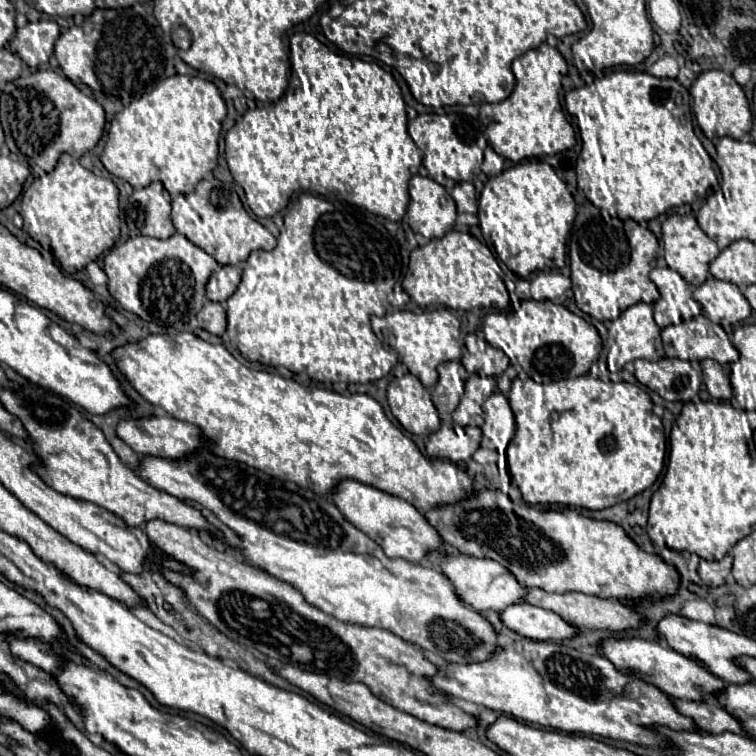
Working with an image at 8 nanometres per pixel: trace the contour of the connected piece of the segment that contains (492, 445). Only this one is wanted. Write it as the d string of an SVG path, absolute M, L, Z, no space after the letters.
M493 393L483 403L483 419L485 419L485 423L481 427L481 445L496 452L499 450L504 452L515 433L513 411L509 407L507 397L501 393Z

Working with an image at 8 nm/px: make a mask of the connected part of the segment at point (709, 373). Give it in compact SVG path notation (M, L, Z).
M703 359L701 369L703 369L703 383L707 385L707 391L711 393L711 397L729 401L733 397L733 389L731 389L729 377L723 373L723 367L713 359Z

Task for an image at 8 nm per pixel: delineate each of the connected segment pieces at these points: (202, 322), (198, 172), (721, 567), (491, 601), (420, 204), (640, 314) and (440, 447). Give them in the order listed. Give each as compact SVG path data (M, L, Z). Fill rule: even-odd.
M213 301L205 303L205 307L197 313L197 321L201 329L219 337L225 333L225 327L227 327L225 309L221 307L221 303L213 303Z
M189 75L167 77L153 91L145 93L141 99L133 101L121 113L115 115L107 133L105 149L101 153L101 163L111 175L125 179L133 189L147 187L151 181L161 181L171 198L187 195L217 165L219 133L225 115L225 103L213 83Z
M725 555L721 561L705 561L705 559L701 559L699 577L703 579L705 585L719 587L719 585L725 583L727 575L731 573L731 563L733 563L731 555Z
M431 553L429 561L441 565L443 575L449 577L449 581L455 585L457 595L477 611L501 613L501 611L505 611L505 607L509 607L513 603L525 603L527 587L517 583L515 575L493 559L477 559L477 557L469 557L463 553L453 553L453 555L443 555L443 557L439 553Z
M413 175L409 181L409 227L427 239L443 237L455 223L455 201L431 177Z
M635 303L633 307L625 309L619 317L612 321L608 327L607 366L609 371L623 369L625 363L635 359L647 359L647 361L659 361L663 353L661 345L661 327L653 321L653 307L649 303Z
M443 419L439 431L431 433L425 441L425 449L429 457L449 459L453 463L467 461L473 455L473 445L461 425L453 423L453 419Z

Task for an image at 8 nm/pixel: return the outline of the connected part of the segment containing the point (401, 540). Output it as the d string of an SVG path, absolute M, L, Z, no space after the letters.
M347 479L335 487L333 501L345 515L345 519L349 519L349 523L369 535L391 559L403 557L411 563L423 563L425 551L433 551L433 547L441 547L441 551L447 551L445 543L441 543L441 535L437 535L437 531L433 531L433 527L425 523L425 515L405 499Z

